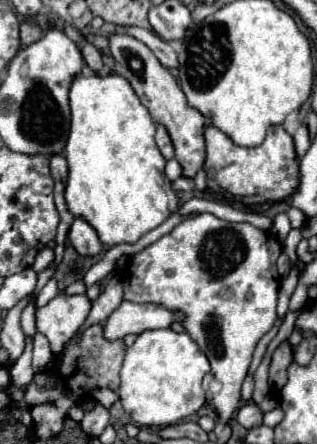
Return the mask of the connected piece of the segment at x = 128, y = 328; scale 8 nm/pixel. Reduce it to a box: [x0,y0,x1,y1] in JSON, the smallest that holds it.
[102,302,182,340]

